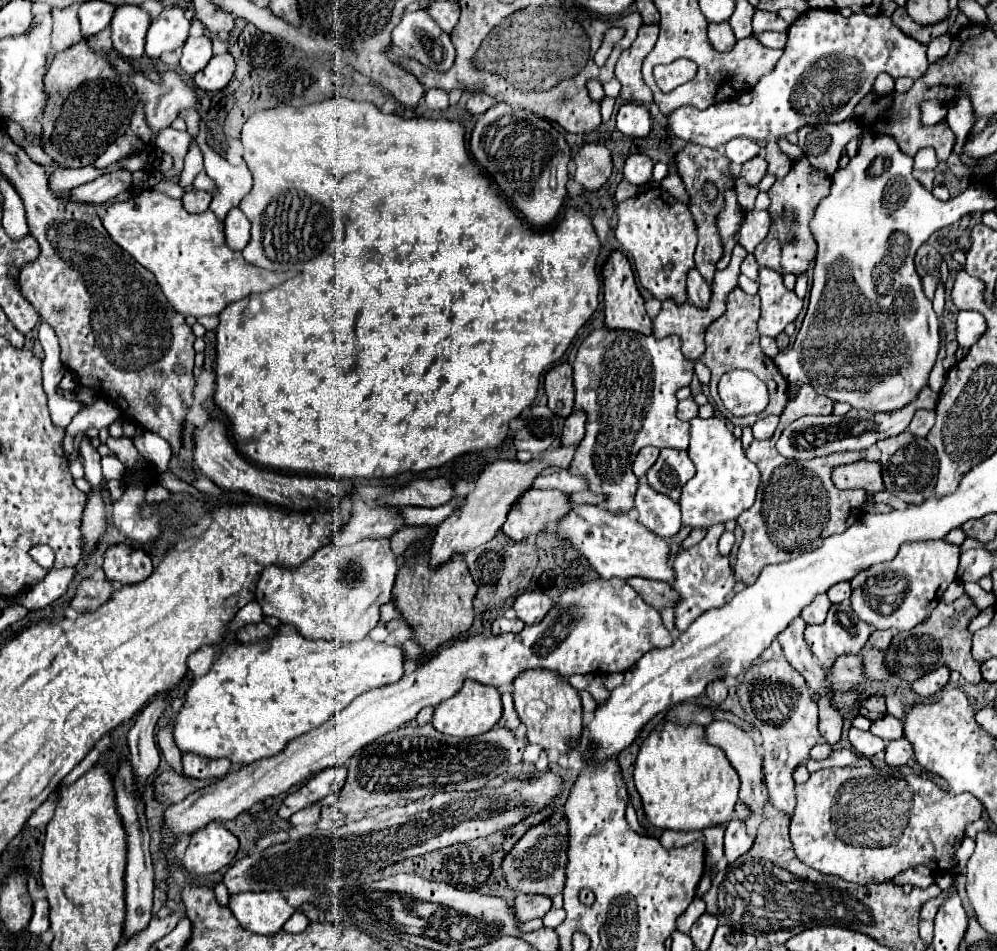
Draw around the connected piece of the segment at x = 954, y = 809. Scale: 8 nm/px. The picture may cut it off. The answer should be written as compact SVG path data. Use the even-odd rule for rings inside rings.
M866 765L866 767L832 767L832 769L820 769L816 773L810 775L810 779L802 785L796 785L796 809L792 815L792 823L790 823L790 837L796 849L796 855L802 863L806 863L808 867L826 873L826 875L836 875L844 881L852 881L858 885L870 885L870 883L886 883L890 879L894 879L894 875L898 875L900 871L908 869L908 867L916 867L916 865L928 865L936 861L936 871L946 871L950 869L950 861L954 851L960 847L962 839L964 839L964 829L970 821L978 819L980 815L980 801L970 795L970 793L962 793L962 795L950 795L944 789L940 789L936 783L932 783L930 779L924 779L920 775L902 775L896 769L878 769L874 765Z

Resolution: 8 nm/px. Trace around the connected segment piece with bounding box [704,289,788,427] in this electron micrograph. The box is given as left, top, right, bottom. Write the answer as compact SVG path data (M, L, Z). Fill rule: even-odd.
M734 289L730 295L728 295L728 307L726 307L726 313L716 319L708 331L706 331L706 353L704 353L704 363L710 367L712 371L712 381L710 381L710 395L712 399L716 401L718 409L722 411L725 417L728 417L734 425L754 425L758 419L768 417L768 415L780 415L788 403L788 381L782 377L782 373L776 369L774 361L762 351L760 347L760 335L758 335L758 329L756 329L756 323L758 323L758 317L760 317L760 299L758 295L750 297L746 295L744 291L740 289ZM732 369L748 369L752 373L756 373L768 387L770 391L770 403L766 407L766 411L762 411L759 414L747 415L744 417L734 417L730 412L726 410L720 397L718 397L718 391L716 391L716 385L720 381L720 377Z

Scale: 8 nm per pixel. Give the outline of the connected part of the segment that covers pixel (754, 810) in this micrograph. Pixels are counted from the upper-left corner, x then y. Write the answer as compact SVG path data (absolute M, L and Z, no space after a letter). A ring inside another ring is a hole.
M714 721L712 725L706 727L706 739L712 743L712 745L718 745L720 749L726 751L726 757L730 759L732 767L738 771L740 775L740 801L750 809L752 815L762 815L764 813L764 805L768 803L768 793L766 793L766 787L764 787L764 771L762 771L762 749L758 745L756 749L756 743L752 739L752 735L740 727L736 727L734 723L730 721Z

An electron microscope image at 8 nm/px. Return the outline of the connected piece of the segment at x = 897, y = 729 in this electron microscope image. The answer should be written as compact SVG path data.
M884 715L882 719L874 721L872 727L870 727L870 733L874 733L876 737L880 737L882 741L892 741L892 739L900 739L904 735L904 729L902 729L902 721L892 717L892 715Z

